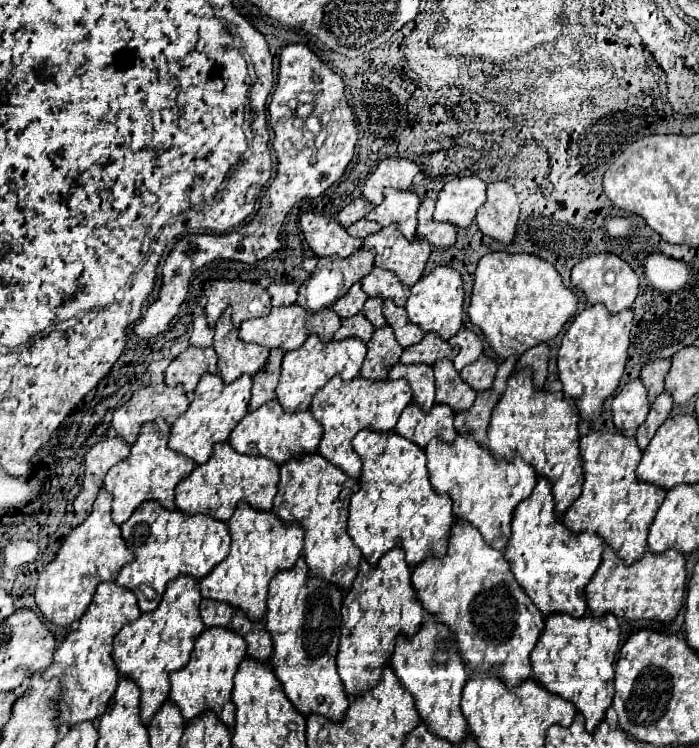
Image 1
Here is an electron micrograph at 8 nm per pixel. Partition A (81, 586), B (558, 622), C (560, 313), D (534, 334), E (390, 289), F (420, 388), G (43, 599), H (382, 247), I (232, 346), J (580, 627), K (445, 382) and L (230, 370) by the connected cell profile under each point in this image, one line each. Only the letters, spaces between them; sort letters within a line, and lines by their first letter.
A G
B J
C D
E
F
H
I L
K

